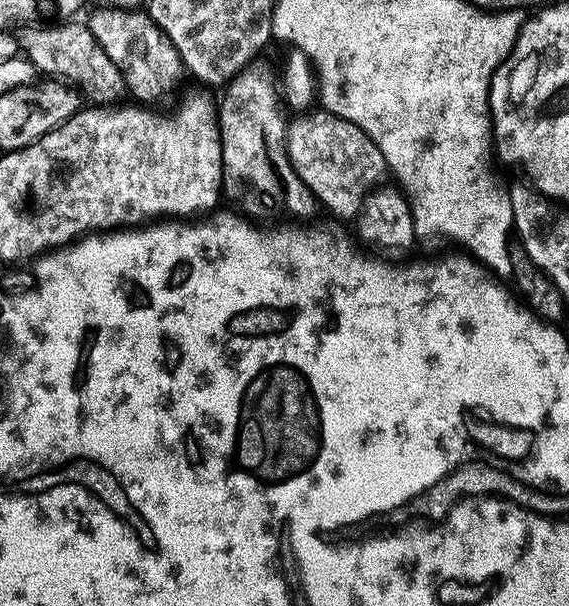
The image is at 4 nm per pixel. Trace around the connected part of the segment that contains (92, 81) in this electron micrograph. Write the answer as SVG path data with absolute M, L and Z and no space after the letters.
M63 20L58 24L43 24L39 28L35 34L34 57L40 75L74 84L86 97L88 94L90 101L95 104L115 104L122 99L119 97L125 94L123 73L117 64L113 64L113 60L109 60L109 56L105 56L90 25L83 23L82 26L79 20Z

